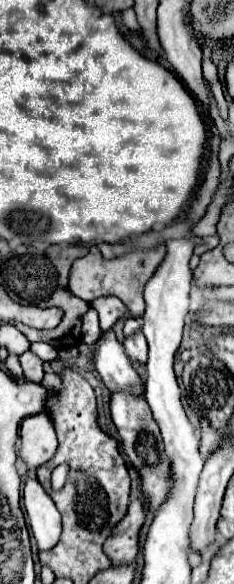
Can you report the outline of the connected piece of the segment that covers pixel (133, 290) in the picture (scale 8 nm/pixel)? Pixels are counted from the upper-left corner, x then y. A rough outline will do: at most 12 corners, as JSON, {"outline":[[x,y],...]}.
{"outline":[[91,246],[73,264],[69,290],[81,300],[117,296],[143,314],[143,288],[165,246],[103,260]]}

